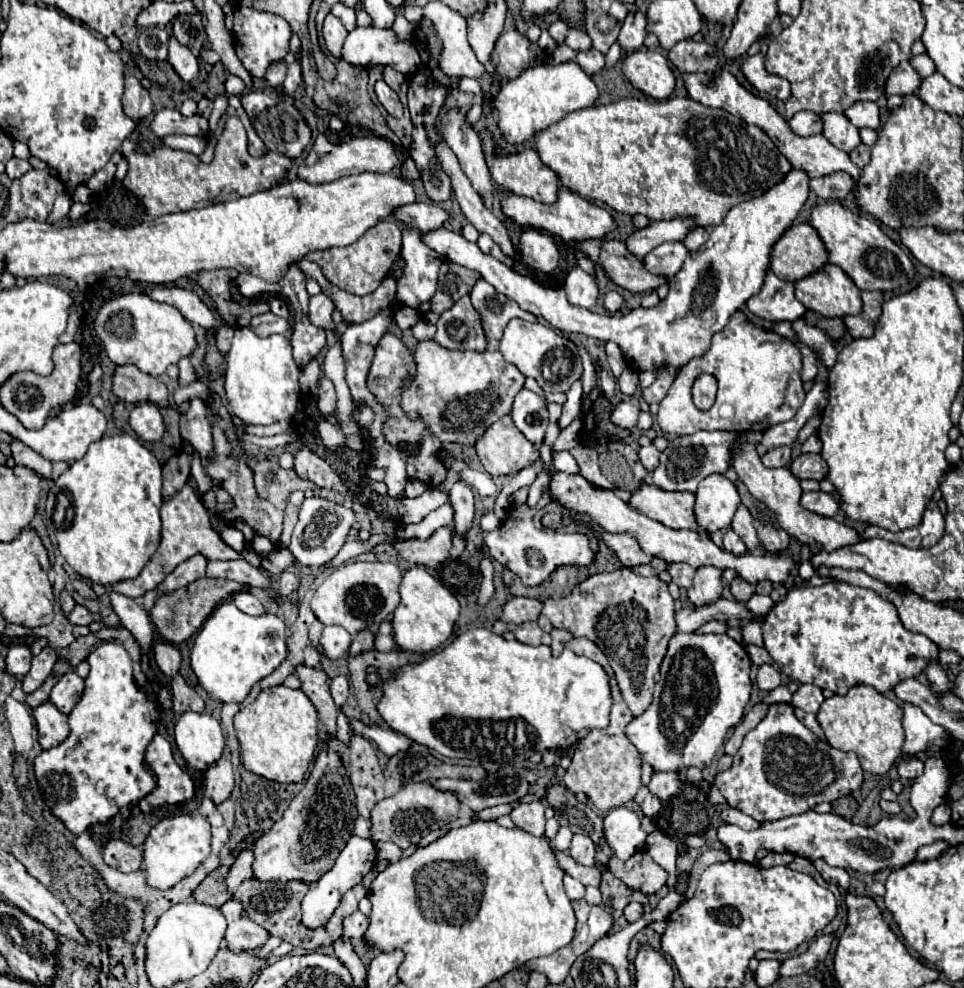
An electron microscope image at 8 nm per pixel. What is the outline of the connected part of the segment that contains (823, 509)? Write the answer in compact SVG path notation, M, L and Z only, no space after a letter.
M803 492L801 496L801 506L815 512L815 514L821 514L821 516L835 516L839 512L839 502L831 496L831 494L825 494L825 492Z

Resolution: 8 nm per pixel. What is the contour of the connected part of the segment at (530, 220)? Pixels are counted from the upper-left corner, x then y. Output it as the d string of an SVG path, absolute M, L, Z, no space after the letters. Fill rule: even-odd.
M561 190L559 192L559 200L555 204L541 204L541 202L531 200L531 198L507 192L507 196L503 198L503 212L513 222L517 222L519 226L543 228L549 234L559 236L565 242L587 240L587 238L603 238L605 234L611 234L611 232L617 230L615 218L605 208L591 204L589 200L581 198L577 192L571 192L571 190Z

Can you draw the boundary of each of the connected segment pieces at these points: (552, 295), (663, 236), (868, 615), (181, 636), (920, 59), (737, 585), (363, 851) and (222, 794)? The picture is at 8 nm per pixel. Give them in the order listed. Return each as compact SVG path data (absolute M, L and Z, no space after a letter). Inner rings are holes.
M791 170L783 182L759 198L751 198L733 206L719 226L713 226L709 240L693 254L689 252L683 268L669 278L669 294L653 308L635 308L621 316L601 316L597 312L569 304L563 288L545 288L537 280L523 276L489 254L483 254L477 244L467 242L461 234L447 228L437 228L421 234L425 246L443 258L477 270L501 294L515 300L523 310L543 316L551 326L565 334L585 334L597 340L613 340L625 360L639 370L653 370L659 366L685 366L689 360L703 356L709 350L715 332L721 332L731 314L739 310L751 296L755 296L765 280L769 268L771 248L781 234L791 226L801 206L807 200L809 176L803 170Z
M681 218L681 220L661 220L661 222L651 222L647 228L643 230L635 230L627 240L625 246L627 250L637 256L637 258L645 258L647 252L651 252L655 246L669 242L669 240L683 240L687 236L687 232L695 228L693 220L689 218Z
M843 582L789 590L787 598L767 614L763 638L767 652L783 674L801 684L829 688L839 696L857 684L885 694L897 682L919 676L931 658L937 660L939 656L939 648L927 636L903 628L891 602L873 590Z
M197 578L197 582L191 582L189 586L183 586L181 590L173 590L169 594L163 594L155 600L153 608L149 610L149 618L163 642L169 644L181 644L185 642L191 634L199 630L205 618L209 618L211 610L229 598L233 592L241 592L243 586L239 582L227 580L227 578Z
M927 54L913 56L909 62L911 62L913 70L917 70L917 74L921 74L921 78L927 78L927 76L931 76L935 72L935 64Z
M735 576L733 582L731 582L731 594L737 602L747 602L755 592L755 586L745 582L741 576Z
M351 836L349 842L347 842L347 846L337 856L335 866L329 872L325 872L317 882L309 884L309 892L305 894L303 904L301 904L301 924L307 926L307 928L325 926L325 922L331 918L331 914L339 906L341 896L349 888L357 886L365 878L365 874L369 874L369 870L375 866L375 862L377 862L377 850L375 850L375 846L367 838Z
M221 758L215 766L205 772L205 792L215 804L225 802L233 790L233 768L231 762Z

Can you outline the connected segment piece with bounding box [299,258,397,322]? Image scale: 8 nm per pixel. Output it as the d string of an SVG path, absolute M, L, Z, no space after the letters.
M303 258L299 262L299 268L309 278L315 278L319 282L323 294L333 300L335 308L343 314L343 318L347 322L365 322L365 320L373 318L377 312L381 312L385 308L391 308L393 302L395 302L395 288L397 288L397 284L395 284L395 278L391 278L391 276L383 278L381 286L375 292L365 294L365 296L355 296L355 294L349 294L349 292L337 288L335 284L331 284L323 276L321 268L315 262Z

